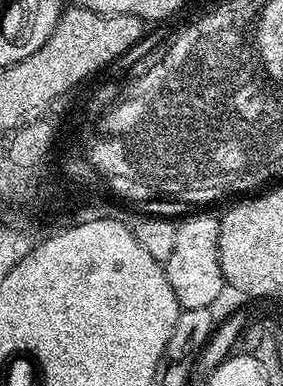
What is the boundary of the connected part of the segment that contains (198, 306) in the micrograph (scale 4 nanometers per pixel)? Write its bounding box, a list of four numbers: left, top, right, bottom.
[164,214,226,310]

